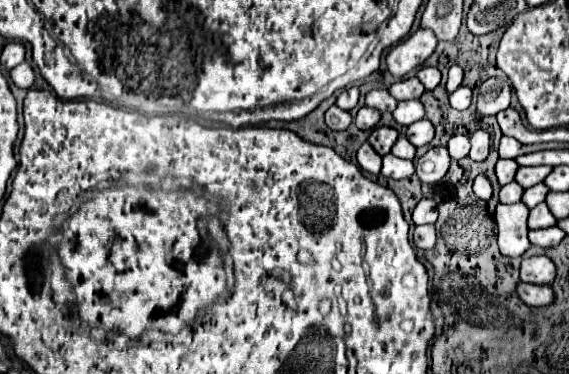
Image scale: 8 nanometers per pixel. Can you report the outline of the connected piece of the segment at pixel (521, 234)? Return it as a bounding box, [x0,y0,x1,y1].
[495,203,531,257]

